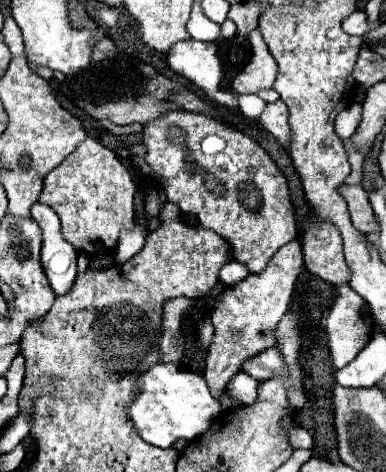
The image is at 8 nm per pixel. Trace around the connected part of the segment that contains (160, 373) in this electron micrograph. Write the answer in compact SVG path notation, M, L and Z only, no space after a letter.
M159 362L139 374L137 392L127 410L151 410L135 420L135 430L145 442L157 448L171 448L175 440L181 438L194 440L195 436L207 432L207 428L221 412L219 402L211 396L201 374L165 362Z

